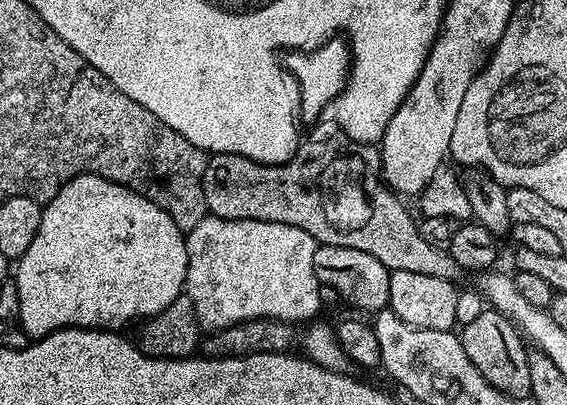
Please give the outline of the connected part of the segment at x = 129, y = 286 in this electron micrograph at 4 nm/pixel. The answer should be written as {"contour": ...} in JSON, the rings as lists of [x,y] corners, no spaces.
{"contour":[[[81,174],[76,176],[68,184],[62,186],[60,192],[56,192],[53,200],[45,203],[44,213],[40,220],[40,228],[36,240],[24,252],[24,256],[17,261],[18,275],[18,295],[20,296],[20,312],[18,322],[20,328],[26,333],[27,339],[37,340],[47,338],[52,332],[57,330],[69,330],[71,328],[81,328],[83,330],[112,330],[121,331],[121,326],[137,323],[144,318],[150,318],[154,314],[159,314],[172,300],[183,297],[186,285],[186,273],[188,272],[188,252],[186,251],[186,234],[175,227],[172,216],[164,212],[164,208],[151,206],[149,200],[144,196],[135,194],[126,186],[119,186],[112,180],[101,178],[95,174]]]}

